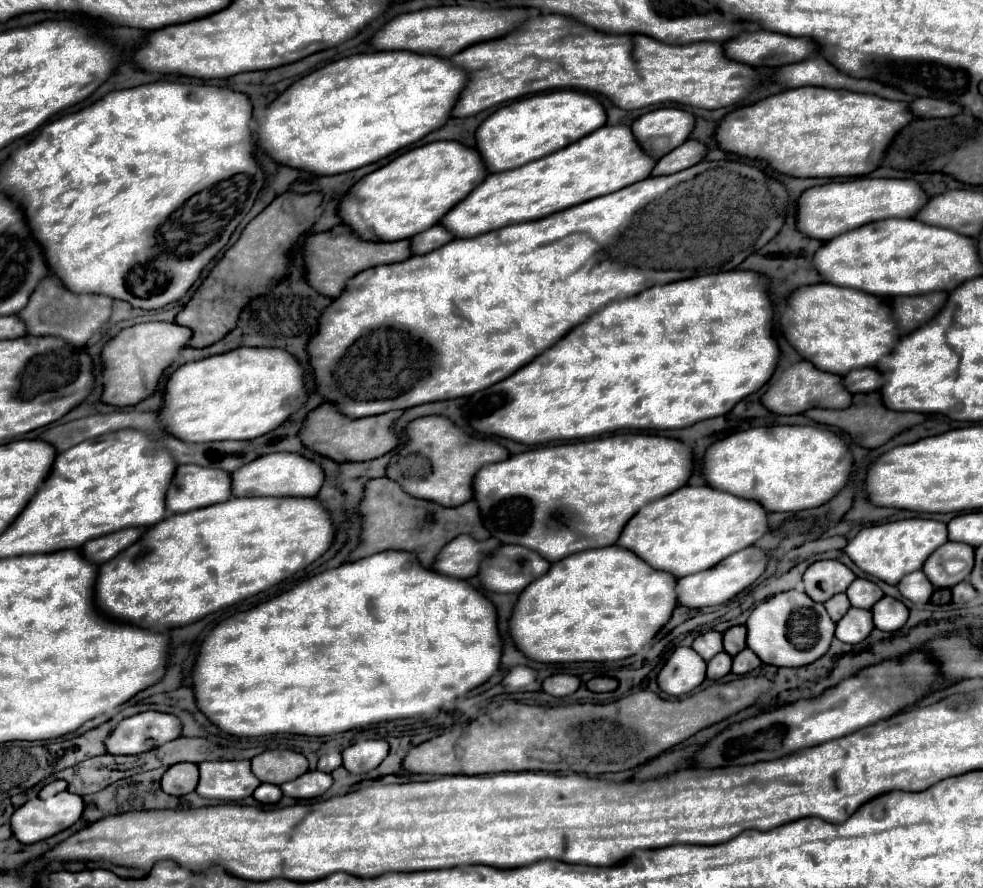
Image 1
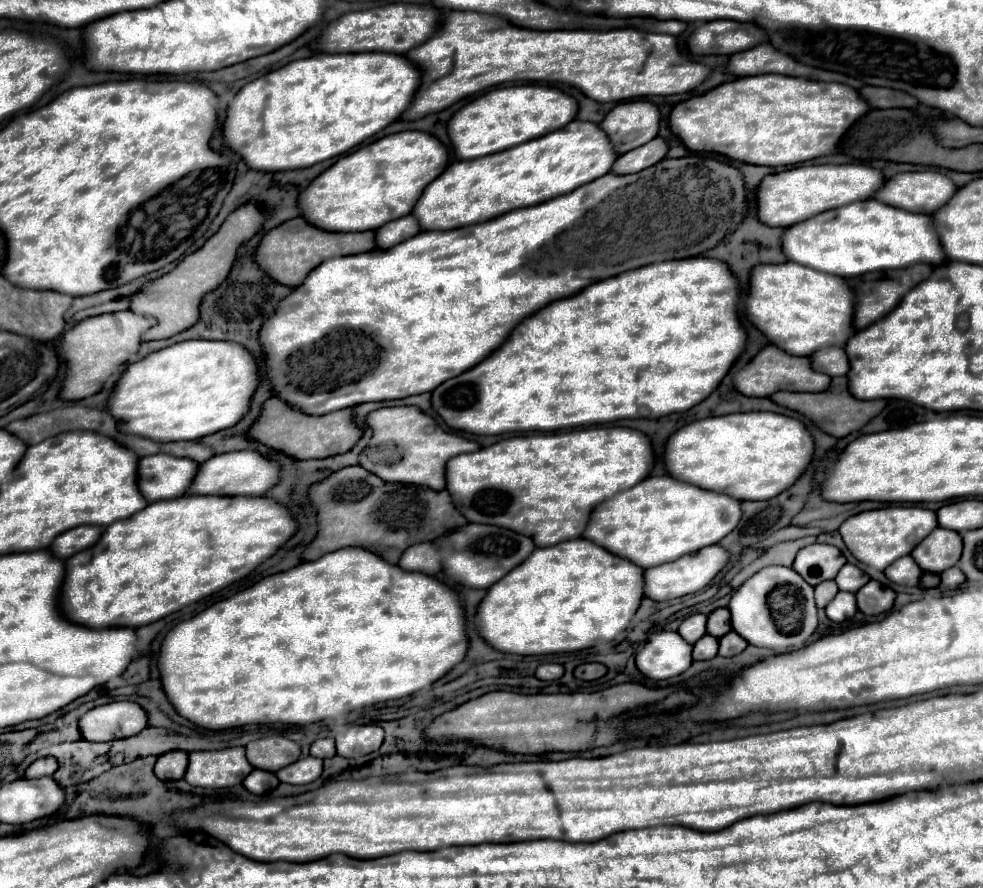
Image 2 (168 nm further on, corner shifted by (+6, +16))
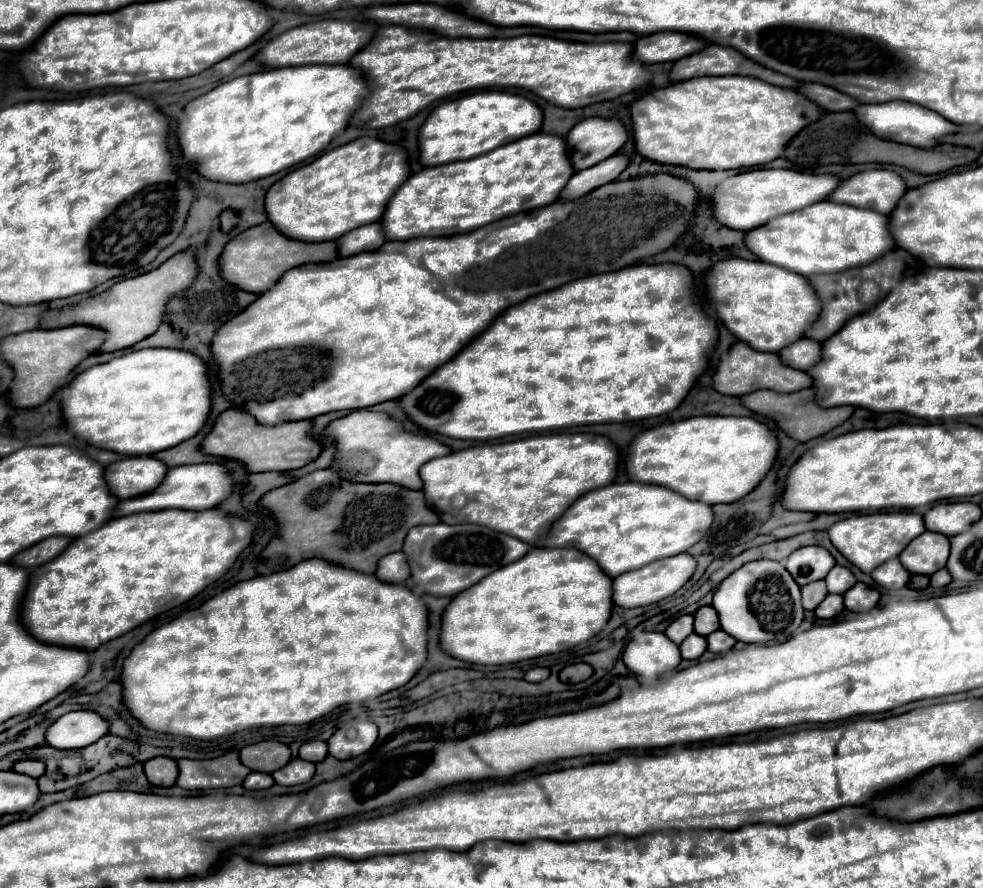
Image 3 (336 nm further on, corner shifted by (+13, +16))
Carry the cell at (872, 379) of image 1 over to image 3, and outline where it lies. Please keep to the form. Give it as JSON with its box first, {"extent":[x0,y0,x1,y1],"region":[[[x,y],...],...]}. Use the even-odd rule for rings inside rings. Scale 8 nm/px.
{"extent":[779,338,821,370],"region":[[[801,338],[795,344],[789,344],[789,348],[783,348],[779,352],[779,358],[785,366],[793,366],[795,370],[807,370],[813,364],[817,364],[821,356],[821,344],[809,338]]]}

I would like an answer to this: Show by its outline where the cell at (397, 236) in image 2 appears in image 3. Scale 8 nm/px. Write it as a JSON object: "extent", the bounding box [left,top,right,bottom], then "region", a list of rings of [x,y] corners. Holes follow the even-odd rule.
{"extent":[337,222,385,258],"region":[[[379,222],[365,224],[337,238],[337,256],[345,258],[345,256],[361,254],[361,252],[371,252],[371,250],[381,248],[383,242],[385,242],[385,236],[381,232],[381,224]]]}

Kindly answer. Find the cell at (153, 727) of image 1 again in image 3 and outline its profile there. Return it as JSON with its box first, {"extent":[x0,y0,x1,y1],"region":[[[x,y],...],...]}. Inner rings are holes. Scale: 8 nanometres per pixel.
{"extent":[45,710,109,750],"region":[[[87,710],[69,712],[47,728],[45,740],[49,746],[59,750],[85,748],[97,742],[101,736],[105,736],[107,726],[109,724],[95,712],[87,712]]]}

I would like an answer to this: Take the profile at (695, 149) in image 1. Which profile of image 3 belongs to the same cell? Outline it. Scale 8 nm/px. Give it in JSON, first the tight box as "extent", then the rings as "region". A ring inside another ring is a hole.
{"extent":[557,156,629,202],"region":[[[611,156],[611,158],[603,160],[601,164],[595,164],[587,170],[575,172],[575,176],[569,178],[569,184],[565,184],[565,188],[561,190],[561,196],[557,200],[569,202],[569,200],[575,200],[575,198],[589,194],[591,190],[595,190],[603,184],[613,182],[625,170],[627,162],[629,160],[623,156]]]}

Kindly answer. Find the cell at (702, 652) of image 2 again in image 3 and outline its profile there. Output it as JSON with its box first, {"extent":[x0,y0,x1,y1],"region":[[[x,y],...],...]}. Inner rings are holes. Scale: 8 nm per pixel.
{"extent":[681,634,707,660],"region":[[[689,634],[683,642],[681,642],[681,656],[687,658],[687,660],[697,660],[705,650],[707,650],[707,644],[705,644],[705,638],[703,636],[697,636],[697,634]]]}

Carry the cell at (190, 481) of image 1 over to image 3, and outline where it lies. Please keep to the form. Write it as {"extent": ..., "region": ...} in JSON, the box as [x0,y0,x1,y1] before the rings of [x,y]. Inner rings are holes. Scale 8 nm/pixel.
{"extent":[105,456,167,500],"region":[[[151,456],[123,458],[105,468],[105,482],[109,492],[123,500],[151,492],[165,478],[167,466]]]}

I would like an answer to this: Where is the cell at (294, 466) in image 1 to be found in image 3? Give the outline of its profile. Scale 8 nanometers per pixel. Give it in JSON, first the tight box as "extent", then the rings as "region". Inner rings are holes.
{"extent":[113,464,233,518],"region":[[[193,464],[193,466],[177,466],[165,474],[165,480],[149,494],[137,496],[133,500],[119,500],[113,512],[113,518],[135,514],[135,512],[151,512],[151,510],[209,510],[217,506],[221,500],[229,496],[233,488],[233,480],[221,464]]]}

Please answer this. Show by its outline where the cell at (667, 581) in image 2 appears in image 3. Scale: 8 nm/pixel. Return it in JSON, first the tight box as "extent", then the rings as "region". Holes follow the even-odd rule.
{"extent":[613,554,695,608],"region":[[[677,554],[665,560],[655,560],[653,564],[647,564],[639,570],[625,572],[623,576],[613,578],[613,604],[621,608],[637,608],[659,602],[677,592],[691,578],[693,572],[695,572],[695,558],[689,554]]]}

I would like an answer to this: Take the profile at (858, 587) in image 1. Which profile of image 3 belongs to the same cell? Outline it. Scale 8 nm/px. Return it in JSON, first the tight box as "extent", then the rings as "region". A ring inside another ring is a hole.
{"extent":[825,566,857,594],"region":[[[835,566],[835,568],[827,574],[825,582],[827,582],[829,594],[843,594],[843,592],[847,592],[847,590],[857,582],[857,578],[853,576],[853,572],[851,572],[849,568],[845,568],[845,566]]]}

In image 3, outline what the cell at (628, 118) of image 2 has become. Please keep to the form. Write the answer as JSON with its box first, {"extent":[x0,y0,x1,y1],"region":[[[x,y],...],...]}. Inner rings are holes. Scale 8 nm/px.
{"extent":[565,118,629,172],"region":[[[589,118],[575,124],[565,136],[565,142],[569,146],[569,158],[573,160],[571,164],[577,172],[613,156],[627,138],[629,132],[621,122]]]}

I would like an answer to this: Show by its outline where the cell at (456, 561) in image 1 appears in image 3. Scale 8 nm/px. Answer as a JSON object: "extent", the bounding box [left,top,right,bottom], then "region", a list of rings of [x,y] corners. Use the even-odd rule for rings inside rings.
{"extent":[375,552,409,584],"region":[[[393,552],[387,554],[379,560],[375,576],[381,582],[389,582],[389,584],[403,584],[409,578],[409,566],[405,560],[403,552]]]}

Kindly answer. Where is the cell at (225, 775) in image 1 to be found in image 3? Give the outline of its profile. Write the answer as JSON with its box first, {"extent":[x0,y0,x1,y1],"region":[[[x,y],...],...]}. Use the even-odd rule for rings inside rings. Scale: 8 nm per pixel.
{"extent":[177,752,251,790],"region":[[[227,752],[211,760],[177,760],[179,778],[177,784],[185,790],[213,790],[231,788],[243,784],[251,772],[239,760],[237,752]]]}

